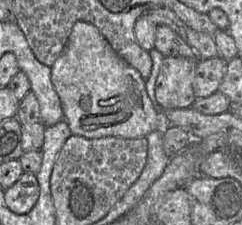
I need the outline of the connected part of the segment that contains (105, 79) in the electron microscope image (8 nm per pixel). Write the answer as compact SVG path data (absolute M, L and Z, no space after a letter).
M75 23L65 50L51 67L51 81L73 135L134 139L153 131L164 132L171 126L165 114L155 110L140 72L122 59L90 23Z

